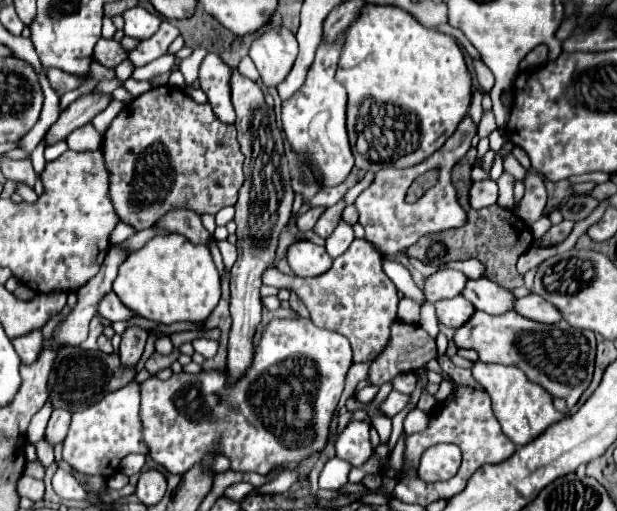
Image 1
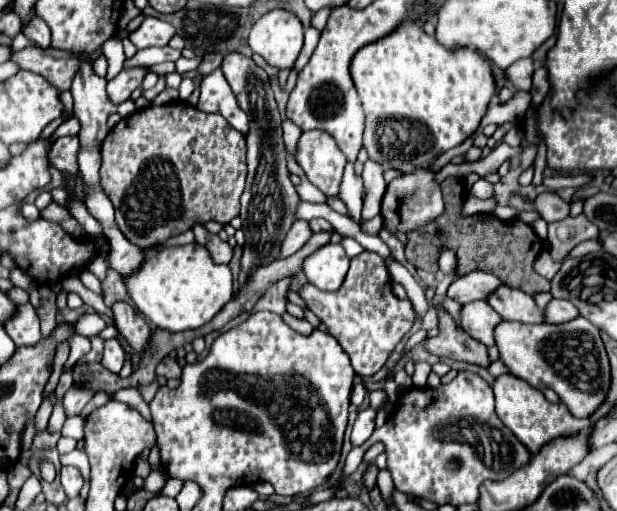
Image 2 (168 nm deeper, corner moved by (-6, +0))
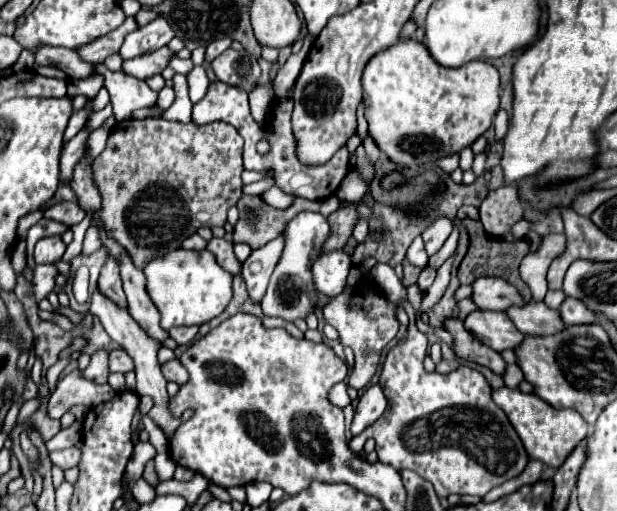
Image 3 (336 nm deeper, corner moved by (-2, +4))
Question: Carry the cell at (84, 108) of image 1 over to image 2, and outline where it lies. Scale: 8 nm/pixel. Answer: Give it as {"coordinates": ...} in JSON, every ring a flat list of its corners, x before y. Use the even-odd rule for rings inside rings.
{"coordinates":[[138,66,138,68,124,68,114,80,108,82,108,96,112,102,120,104,130,98,130,94,142,86,144,76,148,74,148,68]]}

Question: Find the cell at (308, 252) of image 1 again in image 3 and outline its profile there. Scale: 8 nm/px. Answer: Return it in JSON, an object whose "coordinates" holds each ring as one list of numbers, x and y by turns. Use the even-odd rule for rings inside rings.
{"coordinates":[[342,248,320,254,318,260,312,264,312,280,316,290,326,296,338,294,340,288,344,288,346,284,350,266,352,260]]}

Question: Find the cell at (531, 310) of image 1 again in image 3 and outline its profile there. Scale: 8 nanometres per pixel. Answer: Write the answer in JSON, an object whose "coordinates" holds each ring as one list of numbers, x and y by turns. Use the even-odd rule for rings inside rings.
{"coordinates":[[566,298,558,308,558,312,560,312,560,318,566,322,566,326,596,322,596,316,576,298]]}

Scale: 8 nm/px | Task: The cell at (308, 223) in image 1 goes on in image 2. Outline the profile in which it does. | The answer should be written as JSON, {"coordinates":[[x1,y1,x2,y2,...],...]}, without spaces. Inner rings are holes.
{"coordinates":[[296,220,296,222,292,224,292,228,288,230,288,234,286,234,282,246,280,246,280,260,292,256,294,252,298,252,298,250,308,242,310,236,312,236,312,232,310,232,308,222]]}

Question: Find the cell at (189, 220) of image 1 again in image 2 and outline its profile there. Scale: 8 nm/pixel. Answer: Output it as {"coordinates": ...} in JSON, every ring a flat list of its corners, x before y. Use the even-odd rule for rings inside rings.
{"coordinates":[[196,224,192,230,196,234,196,242,210,252,216,264,228,264,232,260,232,248,228,242,222,242,216,234,210,234,202,224]]}

